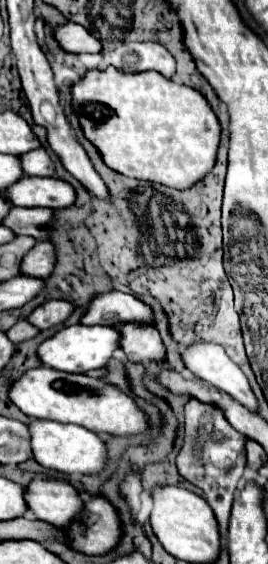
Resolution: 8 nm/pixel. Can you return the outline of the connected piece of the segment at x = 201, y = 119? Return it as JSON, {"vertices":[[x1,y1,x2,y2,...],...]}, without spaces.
{"vertices":[[108,67,106,71,92,69,82,81,72,87,72,105,80,119,84,135,98,147,104,163,126,177,186,191,202,181,216,165,220,121,210,109,210,103,196,89,166,79,156,71,130,75,120,73,112,67]]}

